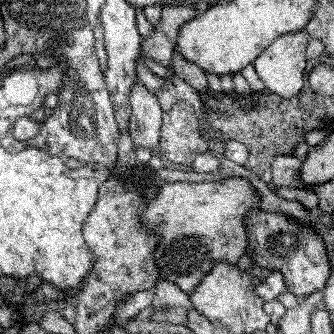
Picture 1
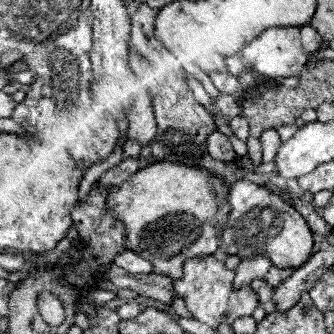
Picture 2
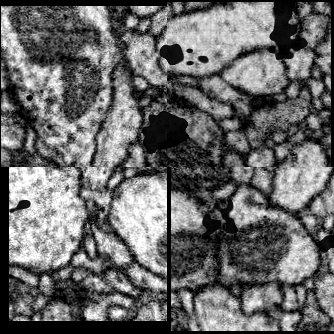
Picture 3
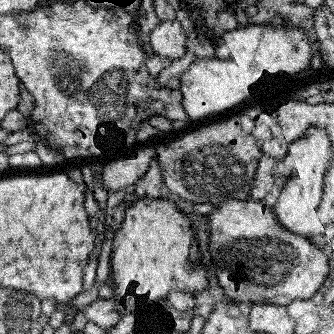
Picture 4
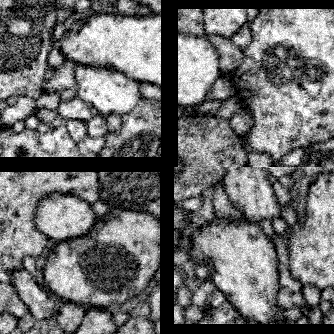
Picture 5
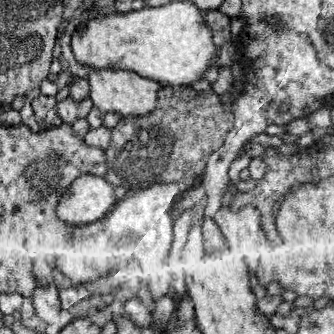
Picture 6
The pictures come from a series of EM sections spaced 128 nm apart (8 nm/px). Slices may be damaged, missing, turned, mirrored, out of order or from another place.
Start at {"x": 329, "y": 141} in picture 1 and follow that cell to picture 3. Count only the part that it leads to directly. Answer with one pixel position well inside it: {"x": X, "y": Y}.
{"x": 300, "y": 179}

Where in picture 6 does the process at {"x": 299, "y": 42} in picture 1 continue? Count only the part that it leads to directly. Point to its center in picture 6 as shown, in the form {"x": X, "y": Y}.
{"x": 112, "y": 90}

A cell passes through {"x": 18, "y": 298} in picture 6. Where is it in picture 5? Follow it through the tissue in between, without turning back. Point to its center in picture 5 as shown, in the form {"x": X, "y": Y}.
{"x": 4, "y": 324}

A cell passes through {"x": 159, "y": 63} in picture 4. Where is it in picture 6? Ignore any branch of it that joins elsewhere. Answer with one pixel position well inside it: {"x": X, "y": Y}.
{"x": 231, "y": 8}

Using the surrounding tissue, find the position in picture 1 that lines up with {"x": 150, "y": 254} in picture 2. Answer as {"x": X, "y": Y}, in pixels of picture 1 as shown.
{"x": 168, "y": 277}

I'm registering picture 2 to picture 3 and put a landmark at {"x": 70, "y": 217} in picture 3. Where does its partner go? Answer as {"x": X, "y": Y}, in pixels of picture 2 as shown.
{"x": 54, "y": 206}

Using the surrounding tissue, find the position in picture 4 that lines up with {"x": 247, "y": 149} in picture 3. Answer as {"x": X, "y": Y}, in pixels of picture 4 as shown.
{"x": 271, "y": 150}

